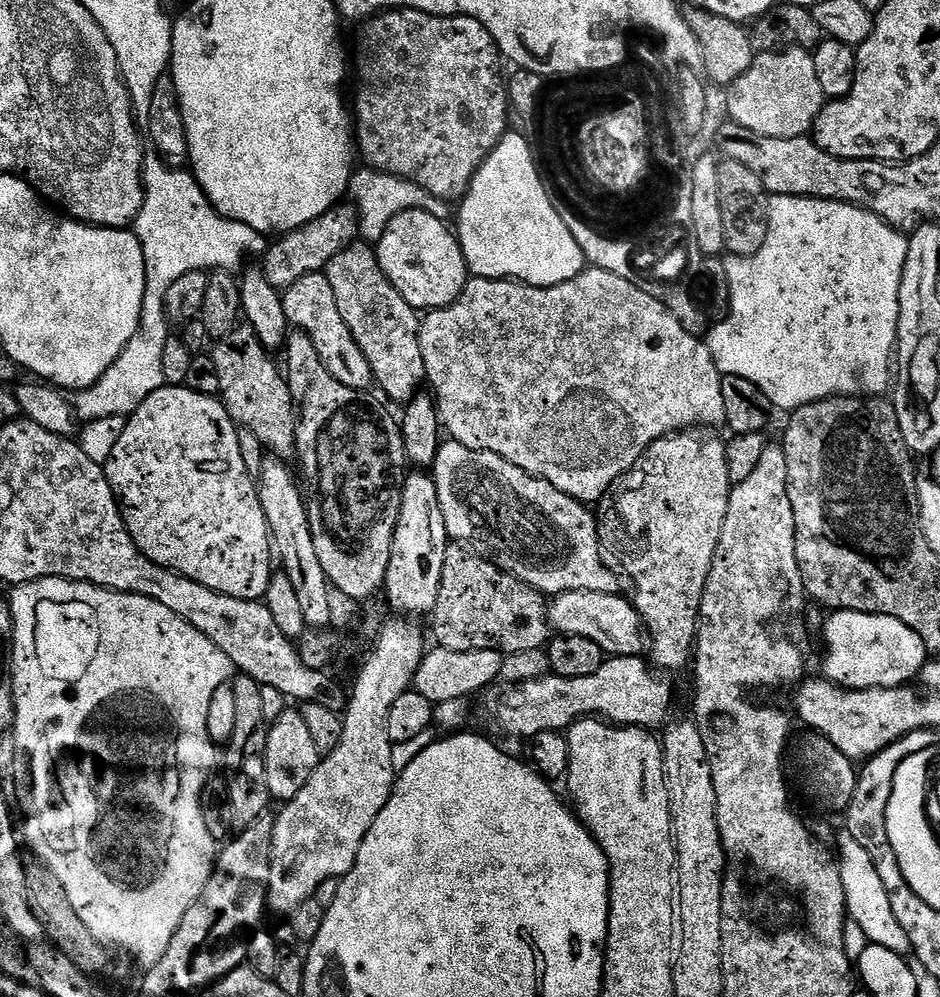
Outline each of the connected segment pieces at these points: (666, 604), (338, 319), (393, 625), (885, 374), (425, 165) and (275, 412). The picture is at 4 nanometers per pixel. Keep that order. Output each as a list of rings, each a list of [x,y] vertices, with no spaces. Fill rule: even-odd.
[[[681,430],[663,436],[654,441],[642,458],[638,458],[635,466],[613,482],[607,494],[598,501],[600,543],[620,559],[625,572],[623,575],[632,579],[630,599],[646,625],[650,652],[652,648],[650,660],[657,669],[669,668],[676,672],[687,664],[689,667],[694,656],[704,587],[722,538],[728,495],[734,487],[730,470],[726,470],[724,445],[723,439],[719,440],[716,434],[708,430]]]
[[[324,272],[306,274],[294,282],[294,286],[283,289],[286,318],[292,328],[310,334],[310,342],[314,342],[314,350],[318,350],[318,358],[330,370],[342,386],[350,386],[359,392],[368,392],[373,387],[370,362],[366,362],[366,354],[362,354],[362,346],[354,342],[354,334],[342,314],[338,311],[338,301],[334,298],[334,290],[330,287],[330,278]]]
[[[392,618],[385,624],[382,634],[376,640],[376,647],[367,653],[368,656],[364,660],[364,665],[360,668],[360,673],[356,676],[356,685],[351,685],[350,695],[348,698],[348,707],[343,713],[344,729],[342,730],[342,742],[338,742],[338,750],[327,753],[321,759],[320,765],[314,770],[314,774],[310,774],[310,782],[306,782],[306,786],[302,786],[302,790],[298,790],[298,794],[294,799],[287,801],[283,805],[284,808],[280,813],[275,813],[274,819],[276,825],[272,831],[272,857],[270,858],[270,882],[268,883],[268,899],[267,907],[272,908],[276,912],[284,912],[290,914],[294,910],[298,910],[298,906],[302,906],[302,902],[313,899],[318,890],[318,886],[322,886],[322,882],[327,880],[335,880],[343,878],[343,876],[352,869],[358,858],[358,850],[362,850],[362,842],[366,838],[366,834],[370,830],[370,826],[374,826],[374,818],[378,818],[378,814],[382,814],[382,806],[386,806],[386,802],[392,797],[392,788],[396,784],[398,773],[394,770],[394,762],[392,761],[392,743],[390,742],[390,734],[386,734],[386,718],[390,718],[390,706],[394,706],[397,698],[402,698],[404,692],[409,691],[413,687],[416,671],[418,666],[424,660],[426,645],[424,645],[424,636],[426,640],[426,632],[419,628],[419,623],[413,622],[408,618]]]
[[[772,196],[768,201],[768,233],[762,250],[753,256],[738,256],[723,261],[724,273],[728,279],[728,317],[721,324],[713,323],[708,329],[706,343],[714,366],[718,366],[721,376],[746,378],[754,382],[766,398],[770,398],[773,409],[791,414],[797,408],[813,404],[819,400],[829,400],[831,396],[879,396],[889,391],[894,380],[894,353],[900,317],[900,283],[908,257],[909,237],[899,228],[891,228],[880,216],[875,216],[865,208],[854,204],[843,204],[833,200],[815,200],[805,196]]]
[[[394,8],[381,12],[359,25],[360,33],[356,36],[356,56],[354,52],[354,80],[356,76],[356,108],[354,104],[354,140],[358,145],[358,152],[364,155],[363,163],[370,168],[376,168],[380,172],[389,172],[395,176],[401,176],[412,180],[422,190],[430,190],[438,198],[449,202],[456,202],[463,197],[476,172],[484,164],[485,158],[500,144],[510,125],[510,105],[508,103],[508,89],[505,77],[500,77],[500,64],[502,57],[500,48],[494,42],[490,30],[482,26],[469,16],[435,16],[419,12],[413,8]]]
[[[247,322],[241,323],[230,335],[215,341],[210,355],[218,366],[219,399],[233,422],[253,432],[271,455],[291,457],[296,450],[296,409],[281,365],[268,357],[269,349],[262,346],[258,334]]]

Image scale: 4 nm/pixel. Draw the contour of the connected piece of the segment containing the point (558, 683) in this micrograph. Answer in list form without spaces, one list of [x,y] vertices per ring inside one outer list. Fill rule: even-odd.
[[[614,656],[605,659],[598,674],[589,674],[587,678],[562,678],[545,674],[539,680],[509,683],[504,686],[508,688],[497,694],[496,700],[489,702],[488,708],[502,731],[525,738],[543,732],[567,730],[577,720],[585,718],[599,718],[617,726],[656,730],[656,727],[659,729],[669,723],[672,692],[655,674],[647,659],[640,656]]]

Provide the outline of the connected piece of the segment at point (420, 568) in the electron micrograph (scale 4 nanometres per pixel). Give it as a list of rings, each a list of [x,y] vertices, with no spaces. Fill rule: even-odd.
[[[409,471],[404,477],[402,506],[398,514],[398,526],[394,530],[392,557],[382,589],[393,613],[420,618],[416,616],[427,617],[436,609],[438,590],[442,586],[442,565],[446,562],[449,543],[446,518],[442,518],[442,502],[438,502],[436,481],[427,471]]]

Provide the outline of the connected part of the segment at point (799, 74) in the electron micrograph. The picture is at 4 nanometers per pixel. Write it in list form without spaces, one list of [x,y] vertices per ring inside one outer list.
[[[786,48],[761,52],[753,59],[750,70],[733,84],[727,85],[728,116],[731,123],[746,126],[766,138],[808,136],[824,108],[826,97],[814,71],[814,58],[807,48]]]

